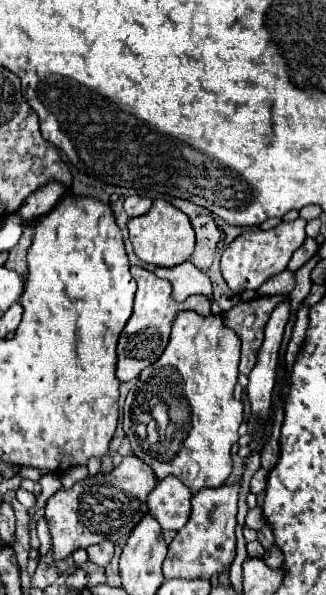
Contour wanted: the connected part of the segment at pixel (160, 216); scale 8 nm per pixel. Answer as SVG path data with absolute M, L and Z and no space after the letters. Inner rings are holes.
M155 200L147 214L129 220L129 240L133 244L135 254L143 262L171 268L189 260L193 246L195 246L195 232L191 228L189 218L181 210L177 210L173 204L165 200Z

